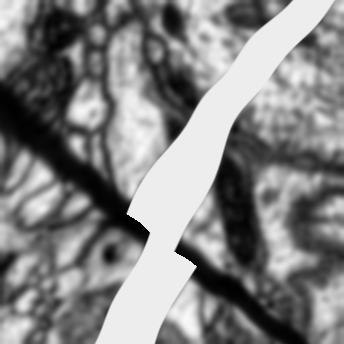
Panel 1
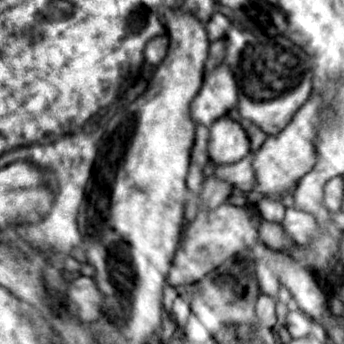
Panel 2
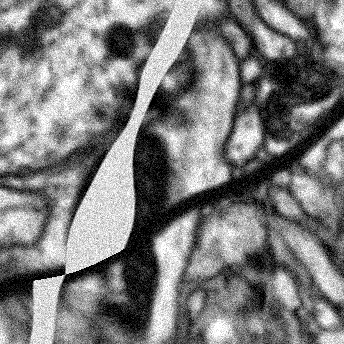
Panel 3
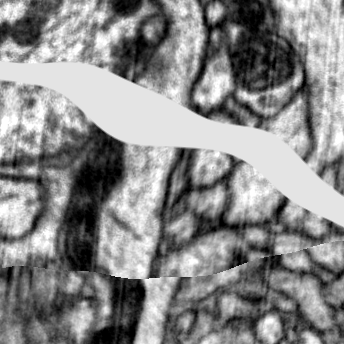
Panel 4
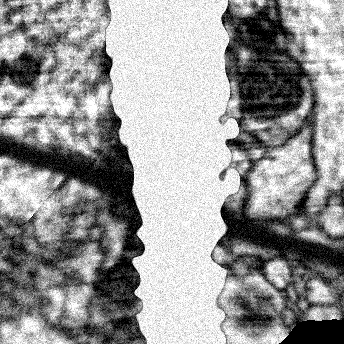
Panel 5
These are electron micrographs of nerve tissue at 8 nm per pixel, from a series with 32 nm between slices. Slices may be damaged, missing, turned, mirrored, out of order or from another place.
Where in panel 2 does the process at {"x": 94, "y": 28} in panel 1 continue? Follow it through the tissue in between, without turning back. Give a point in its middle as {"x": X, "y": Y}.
{"x": 218, "y": 27}

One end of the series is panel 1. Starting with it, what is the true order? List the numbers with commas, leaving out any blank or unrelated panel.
1, 2, 3, 4, 5

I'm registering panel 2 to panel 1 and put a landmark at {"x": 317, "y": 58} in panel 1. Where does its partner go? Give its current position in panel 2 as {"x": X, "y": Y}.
{"x": 32, "y": 37}

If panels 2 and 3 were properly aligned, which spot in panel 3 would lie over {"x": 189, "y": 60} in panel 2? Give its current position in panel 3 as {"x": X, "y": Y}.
{"x": 218, "y": 97}

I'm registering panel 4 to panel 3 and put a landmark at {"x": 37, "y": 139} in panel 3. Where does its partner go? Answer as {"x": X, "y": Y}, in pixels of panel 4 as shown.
{"x": 35, "y": 122}

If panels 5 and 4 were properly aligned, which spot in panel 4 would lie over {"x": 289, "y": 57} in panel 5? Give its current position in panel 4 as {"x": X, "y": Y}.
{"x": 279, "y": 38}

